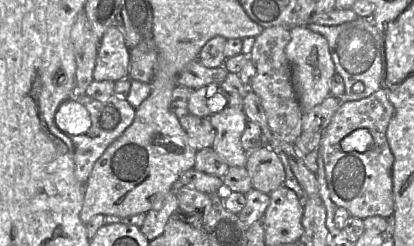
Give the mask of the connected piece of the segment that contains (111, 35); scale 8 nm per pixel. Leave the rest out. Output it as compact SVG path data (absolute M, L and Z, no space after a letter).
M114 25L102 36L93 70L94 81L129 78L130 55L122 30Z

